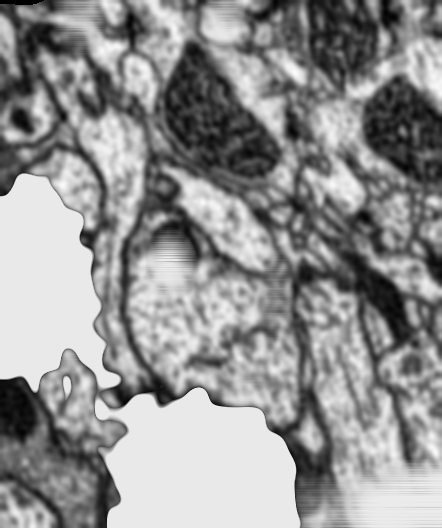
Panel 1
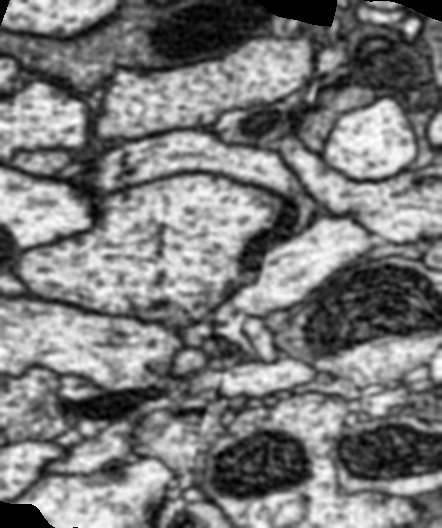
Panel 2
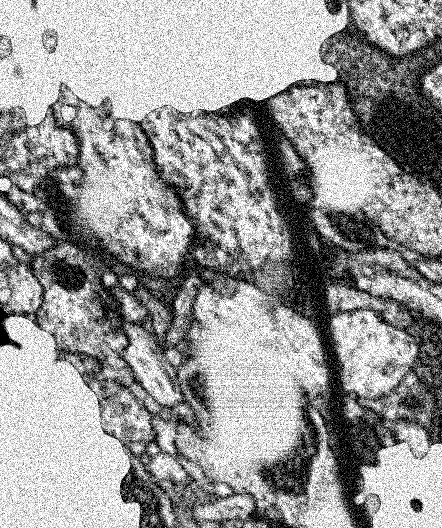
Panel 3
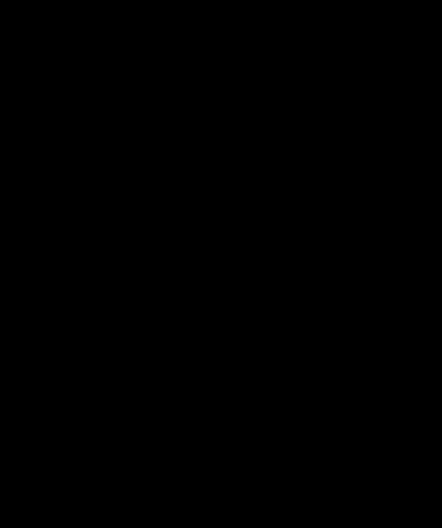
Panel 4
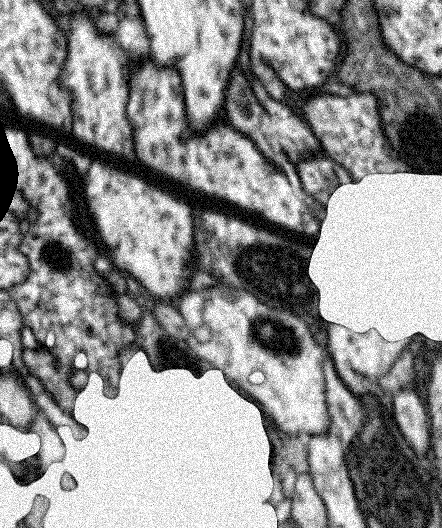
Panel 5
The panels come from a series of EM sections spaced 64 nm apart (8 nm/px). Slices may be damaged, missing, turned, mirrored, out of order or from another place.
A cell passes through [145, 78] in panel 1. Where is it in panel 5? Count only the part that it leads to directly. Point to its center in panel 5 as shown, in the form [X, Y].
[308, 512]

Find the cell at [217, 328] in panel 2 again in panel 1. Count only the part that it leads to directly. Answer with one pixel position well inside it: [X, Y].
[236, 233]

